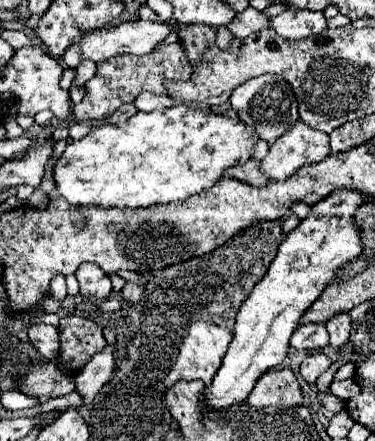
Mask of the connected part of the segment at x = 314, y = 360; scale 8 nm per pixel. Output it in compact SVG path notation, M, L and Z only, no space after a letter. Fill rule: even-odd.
M312 353L308 355L302 365L300 365L300 375L308 381L308 383L316 383L316 379L330 367L330 357L324 353Z

